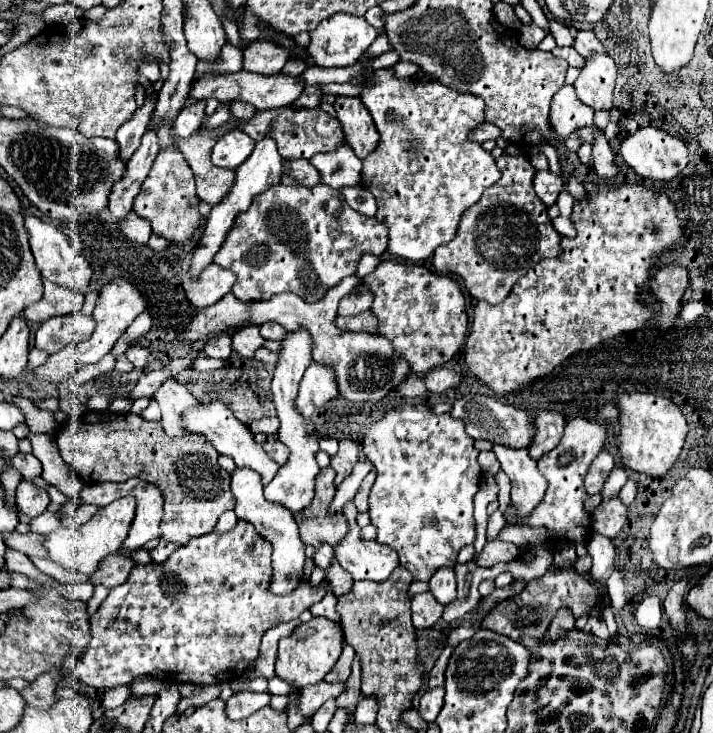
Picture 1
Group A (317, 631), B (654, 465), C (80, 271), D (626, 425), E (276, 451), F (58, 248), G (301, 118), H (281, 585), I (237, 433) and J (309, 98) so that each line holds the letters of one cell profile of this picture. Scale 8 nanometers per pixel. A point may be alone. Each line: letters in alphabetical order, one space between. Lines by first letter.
A
B D
C F
E
G
H
I
J

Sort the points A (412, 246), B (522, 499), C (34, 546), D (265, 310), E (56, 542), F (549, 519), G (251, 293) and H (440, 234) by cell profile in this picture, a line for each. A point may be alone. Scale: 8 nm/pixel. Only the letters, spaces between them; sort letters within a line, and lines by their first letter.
A H
B
C
D
E
F
G

